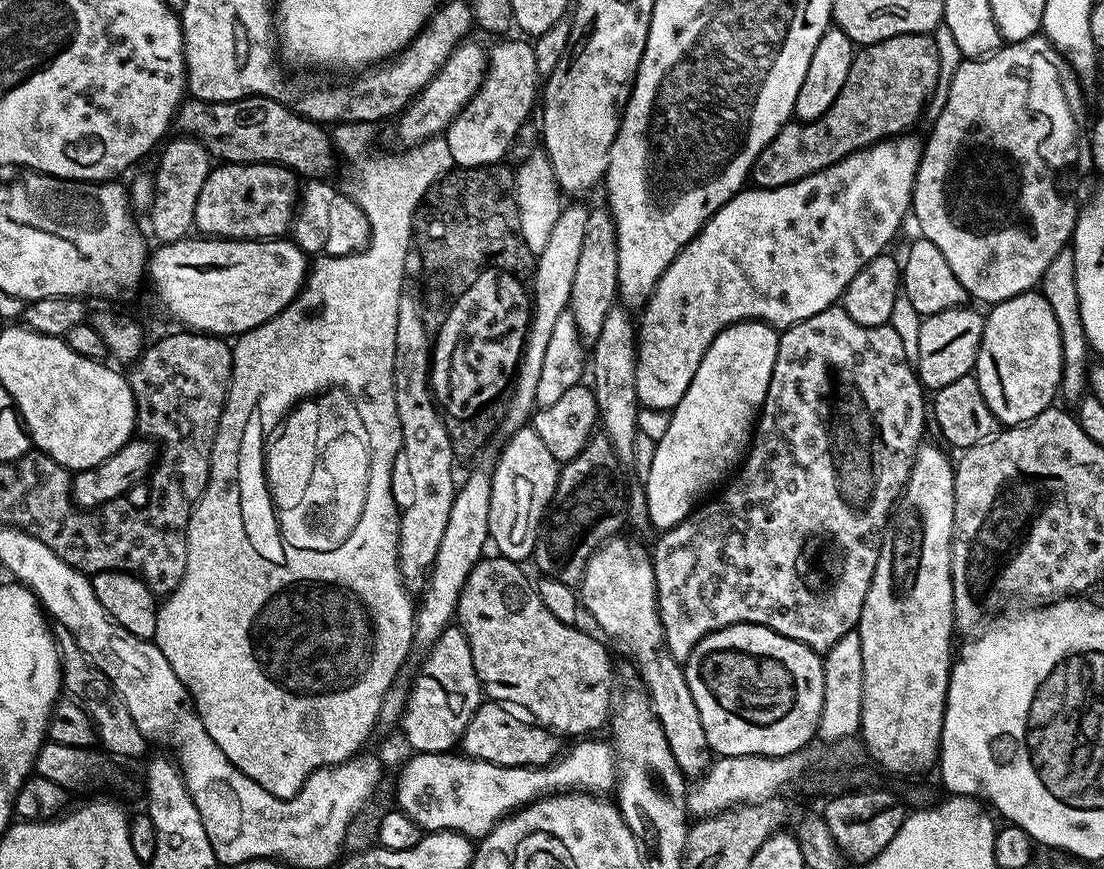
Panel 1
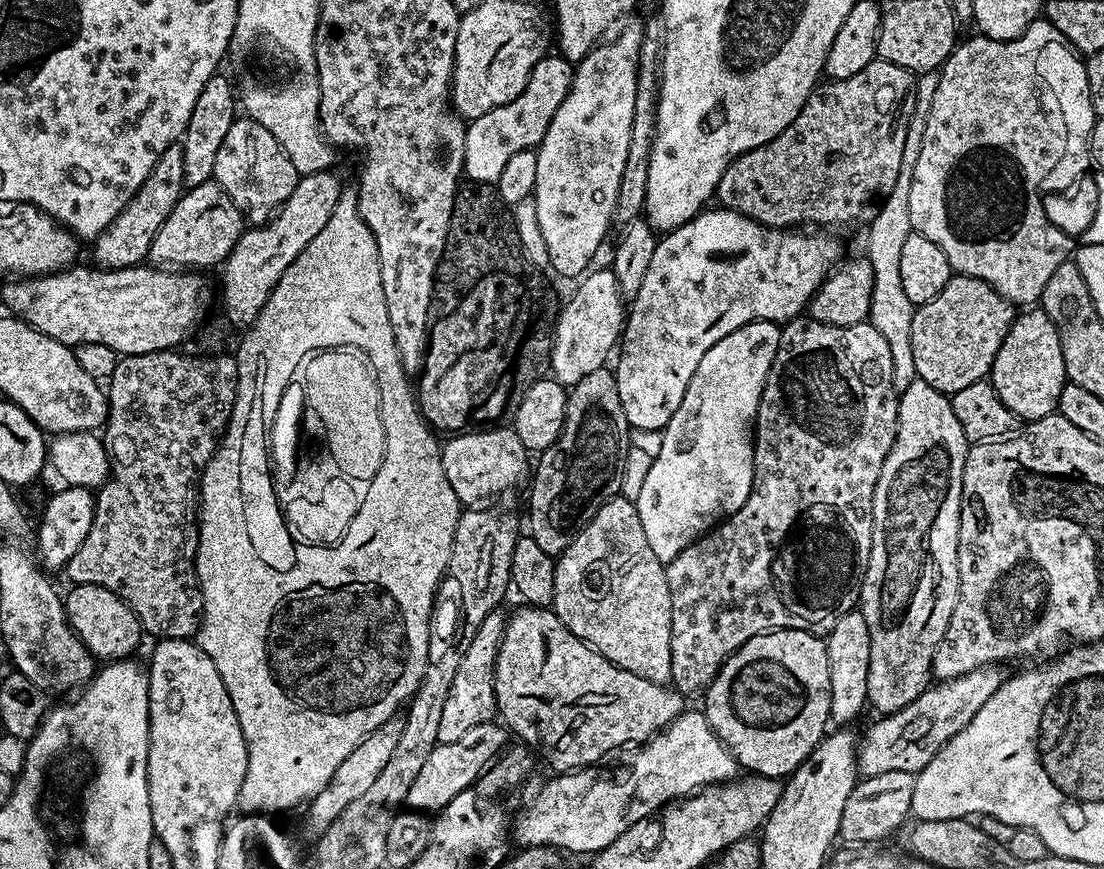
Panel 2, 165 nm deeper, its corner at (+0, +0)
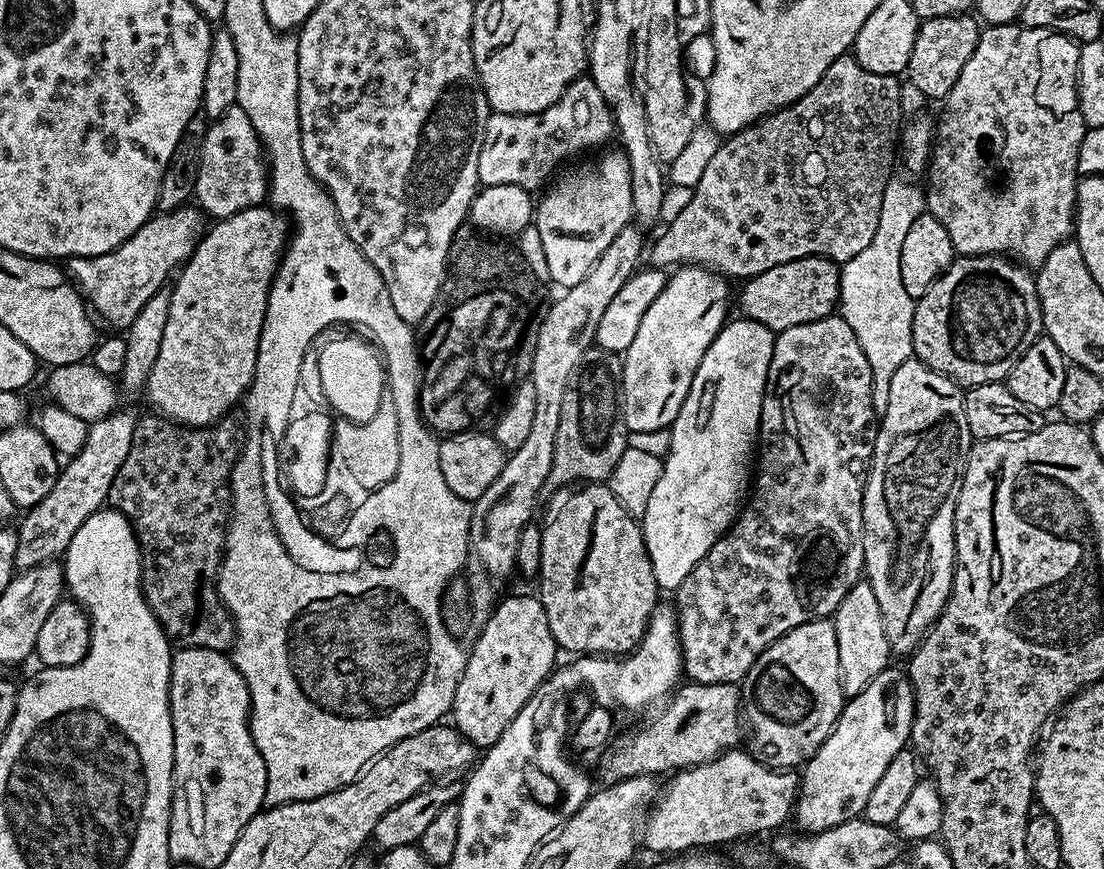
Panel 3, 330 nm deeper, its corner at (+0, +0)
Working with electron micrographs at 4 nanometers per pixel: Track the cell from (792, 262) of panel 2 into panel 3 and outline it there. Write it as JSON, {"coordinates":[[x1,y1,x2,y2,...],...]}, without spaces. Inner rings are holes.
{"coordinates":[[677,267,669,275,662,292,654,298,654,302,650,302,646,314,642,314,638,334,634,334,634,342,630,342,622,354,622,375,618,385,618,403,624,426,629,432,671,429,678,418,678,410,682,410,686,394,690,394,692,379,702,362,702,354,706,354,710,342,714,342,729,319,727,283,729,281,721,273,713,272,711,268]]}

